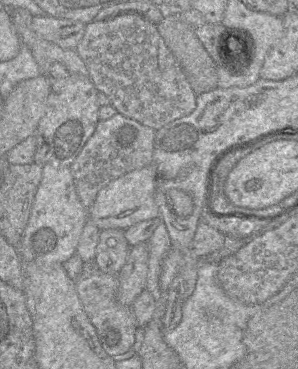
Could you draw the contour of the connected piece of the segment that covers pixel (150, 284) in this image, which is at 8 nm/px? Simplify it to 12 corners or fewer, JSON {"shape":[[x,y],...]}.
{"shape":[[163,222],[147,243],[145,289],[157,301],[162,263],[172,247]]}

